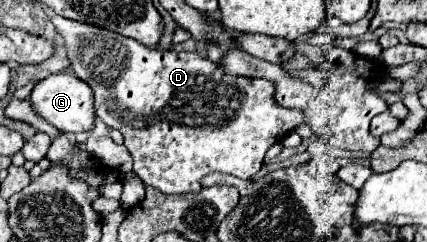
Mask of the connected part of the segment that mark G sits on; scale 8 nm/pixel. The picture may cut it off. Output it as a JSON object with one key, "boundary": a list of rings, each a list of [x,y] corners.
{"boundary":[[[62,72],[40,80],[30,94],[30,102],[38,116],[42,116],[46,122],[50,122],[54,128],[58,128],[64,134],[86,132],[94,126],[94,94],[88,88],[88,84],[84,84],[72,74]]]}

